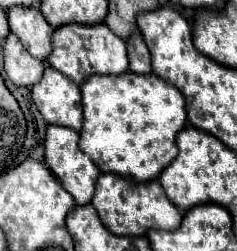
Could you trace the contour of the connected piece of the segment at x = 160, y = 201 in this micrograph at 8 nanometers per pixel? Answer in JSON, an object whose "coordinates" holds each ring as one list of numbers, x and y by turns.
{"coordinates":[[101,173,91,205,97,209,103,225,115,235,145,235,149,229,173,231,181,223,181,211,167,199,157,179,135,183,115,173]]}

